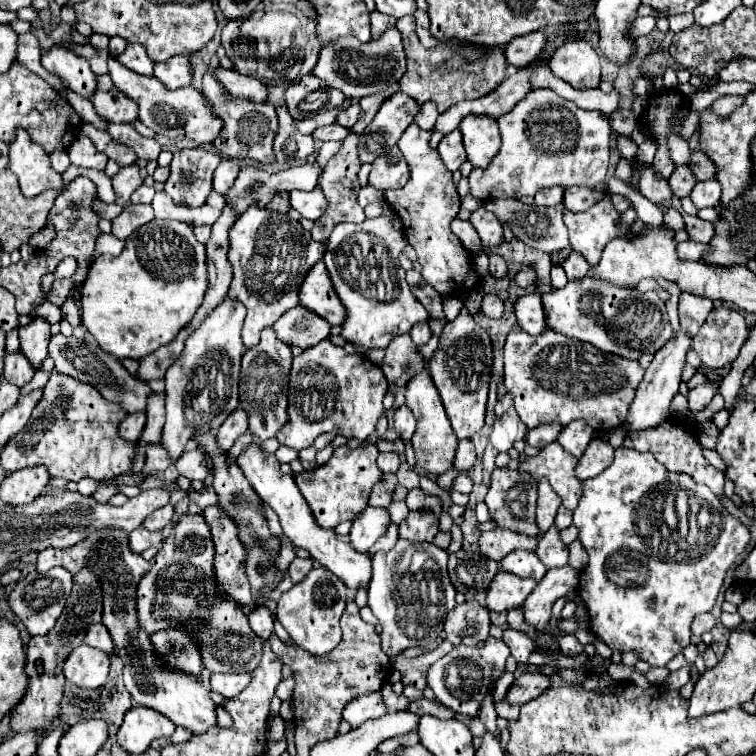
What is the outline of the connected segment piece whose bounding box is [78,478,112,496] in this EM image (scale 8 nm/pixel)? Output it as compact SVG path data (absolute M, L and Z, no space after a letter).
M84 478L82 482L78 482L78 492L80 494L94 494L100 486L112 486L112 482L110 480L106 480L106 482L98 482L98 480L92 480L92 478Z

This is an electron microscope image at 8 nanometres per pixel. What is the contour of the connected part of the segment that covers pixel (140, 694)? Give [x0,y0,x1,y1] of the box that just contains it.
[36,528,216,734]

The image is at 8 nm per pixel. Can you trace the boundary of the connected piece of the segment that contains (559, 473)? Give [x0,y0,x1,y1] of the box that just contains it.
[518,442,582,510]

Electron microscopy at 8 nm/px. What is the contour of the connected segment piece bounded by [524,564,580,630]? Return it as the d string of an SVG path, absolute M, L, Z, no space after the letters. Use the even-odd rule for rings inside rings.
M570 564L552 568L546 572L546 576L536 584L532 594L524 602L524 616L530 624L536 626L536 630L544 630L550 616L552 616L552 604L558 598L568 596L578 588L578 576L580 572L572 568Z

